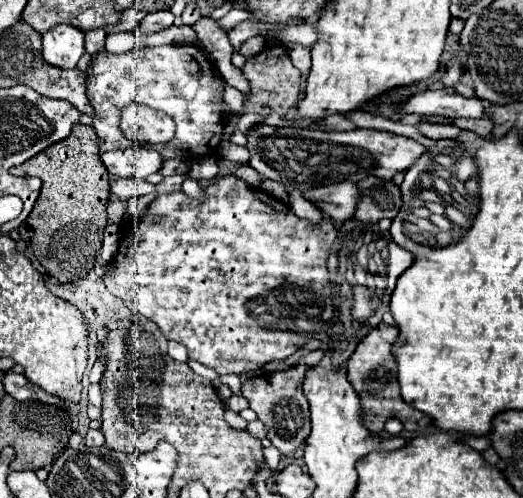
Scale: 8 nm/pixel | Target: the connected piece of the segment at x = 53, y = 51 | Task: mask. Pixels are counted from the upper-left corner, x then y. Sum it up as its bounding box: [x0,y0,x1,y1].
[43,24,85,70]

